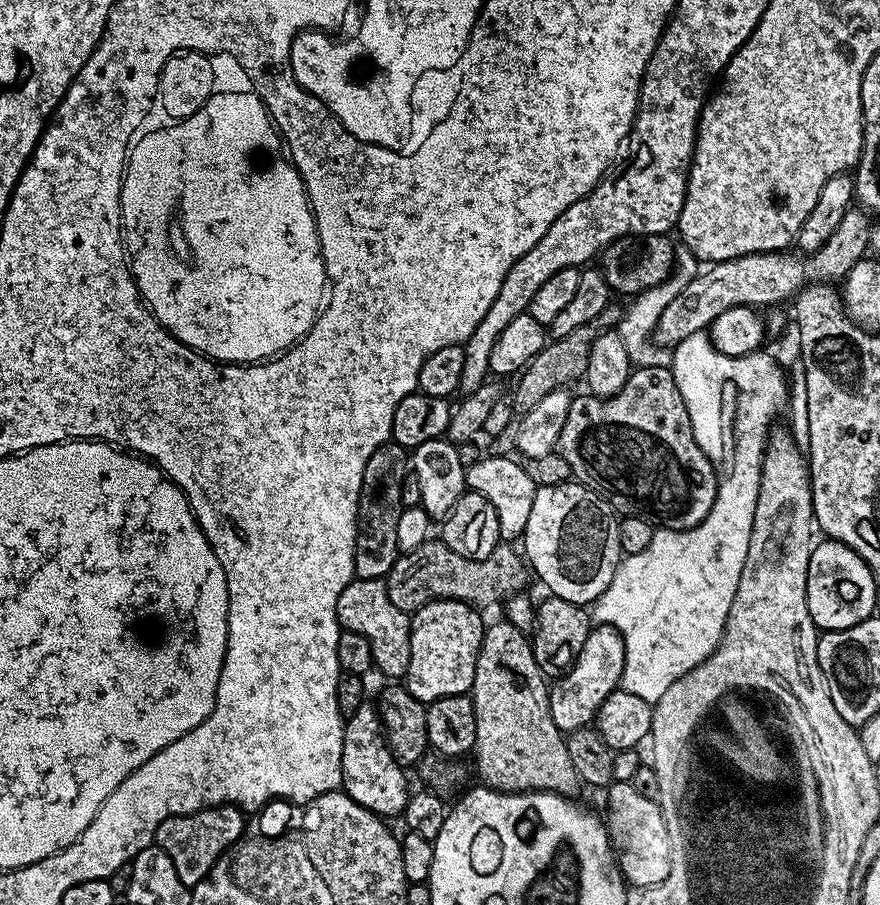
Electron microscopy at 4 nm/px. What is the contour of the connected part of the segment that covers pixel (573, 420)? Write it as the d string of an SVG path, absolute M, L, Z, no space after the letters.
M633 367L626 378L626 386L613 396L591 394L572 396L562 434L556 443L566 462L570 462L573 477L579 483L588 485L593 492L599 492L608 502L608 507L620 516L637 516L653 526L670 530L697 528L710 514L717 494L717 478L713 464L693 438L686 402L682 402L682 390L674 382L671 367Z

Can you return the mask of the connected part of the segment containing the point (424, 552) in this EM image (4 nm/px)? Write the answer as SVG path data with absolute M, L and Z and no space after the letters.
M429 538L418 549L398 556L394 566L384 578L390 602L398 610L411 615L432 600L453 599L484 610L487 604L507 601L513 594L519 593L524 584L526 560L511 543L496 545L484 560L471 560L451 550L450 546L438 539Z

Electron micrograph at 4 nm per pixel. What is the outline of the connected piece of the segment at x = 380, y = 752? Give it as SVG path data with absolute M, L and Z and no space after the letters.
M366 702L354 710L354 714L344 722L342 738L342 788L354 802L366 810L375 812L381 818L399 817L407 806L410 788L404 777L405 769L390 754L384 743L384 729L380 727L377 705Z

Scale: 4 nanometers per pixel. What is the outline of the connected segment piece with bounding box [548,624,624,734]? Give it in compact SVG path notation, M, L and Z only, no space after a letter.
M596 624L586 638L586 646L578 654L571 668L551 685L550 718L554 726L567 734L579 728L589 727L595 721L596 712L606 702L610 693L617 691L624 669L624 639L608 624Z

